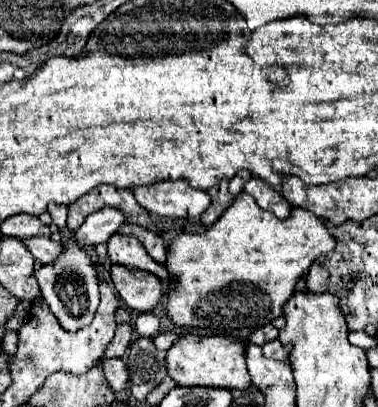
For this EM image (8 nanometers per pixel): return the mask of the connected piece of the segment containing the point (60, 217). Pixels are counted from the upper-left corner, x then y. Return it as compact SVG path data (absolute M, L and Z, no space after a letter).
M48 204L48 212L52 216L52 224L56 224L60 230L66 228L66 214L68 214L68 208L64 204Z

